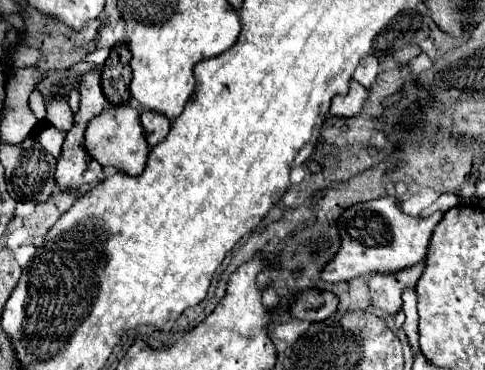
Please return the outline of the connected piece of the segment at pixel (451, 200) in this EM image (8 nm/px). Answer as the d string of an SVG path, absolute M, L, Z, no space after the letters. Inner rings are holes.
M443 193L435 203L431 203L423 213L421 213L421 217L427 217L427 215L431 215L431 213L435 213L435 211L449 211L451 207L455 207L455 205L459 205L459 197L457 195L453 195L453 193Z

